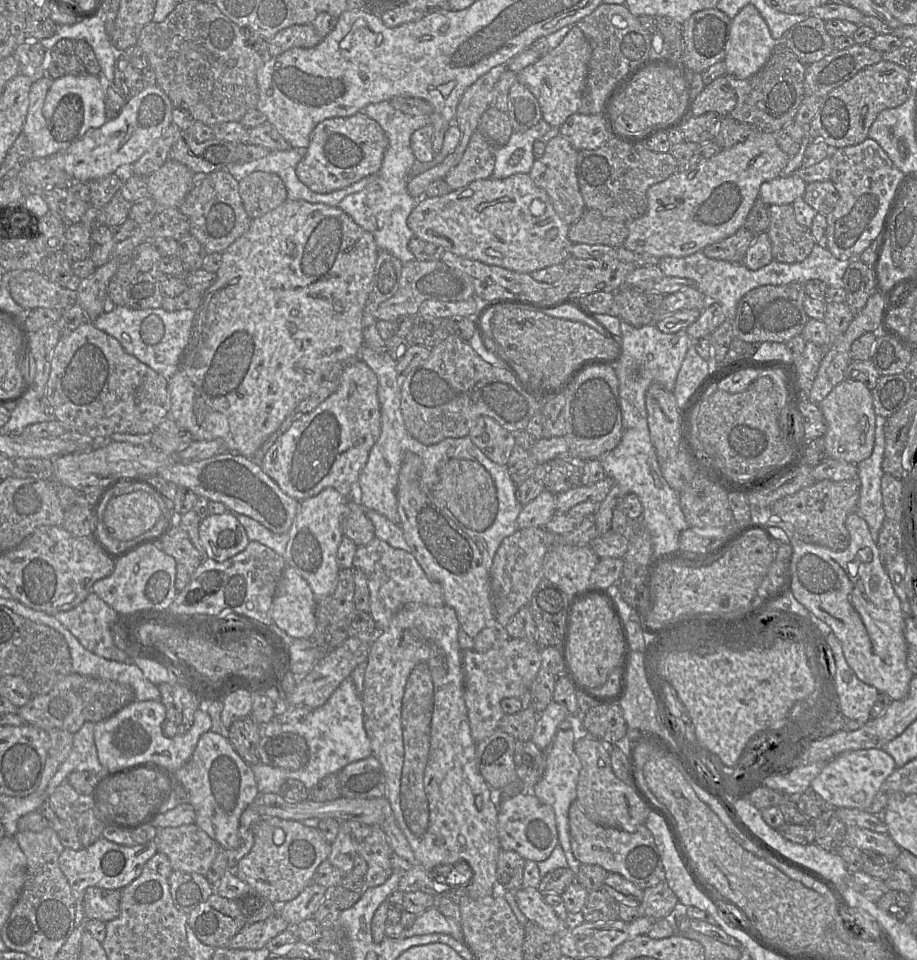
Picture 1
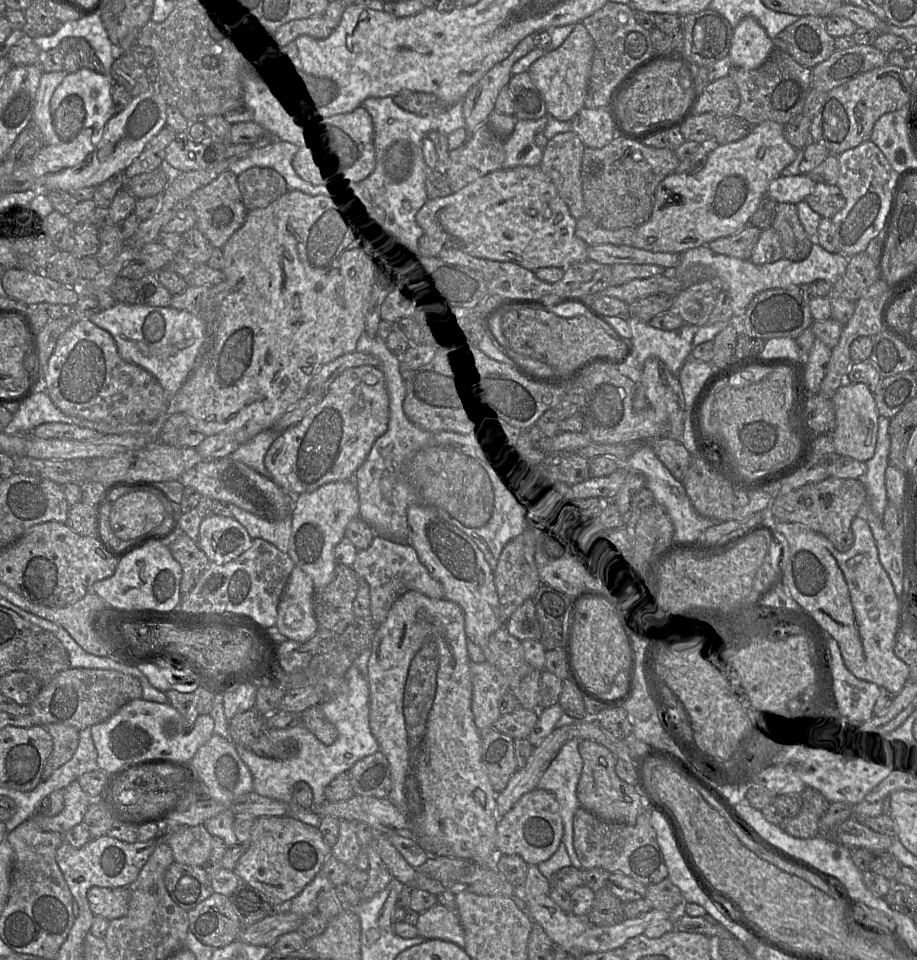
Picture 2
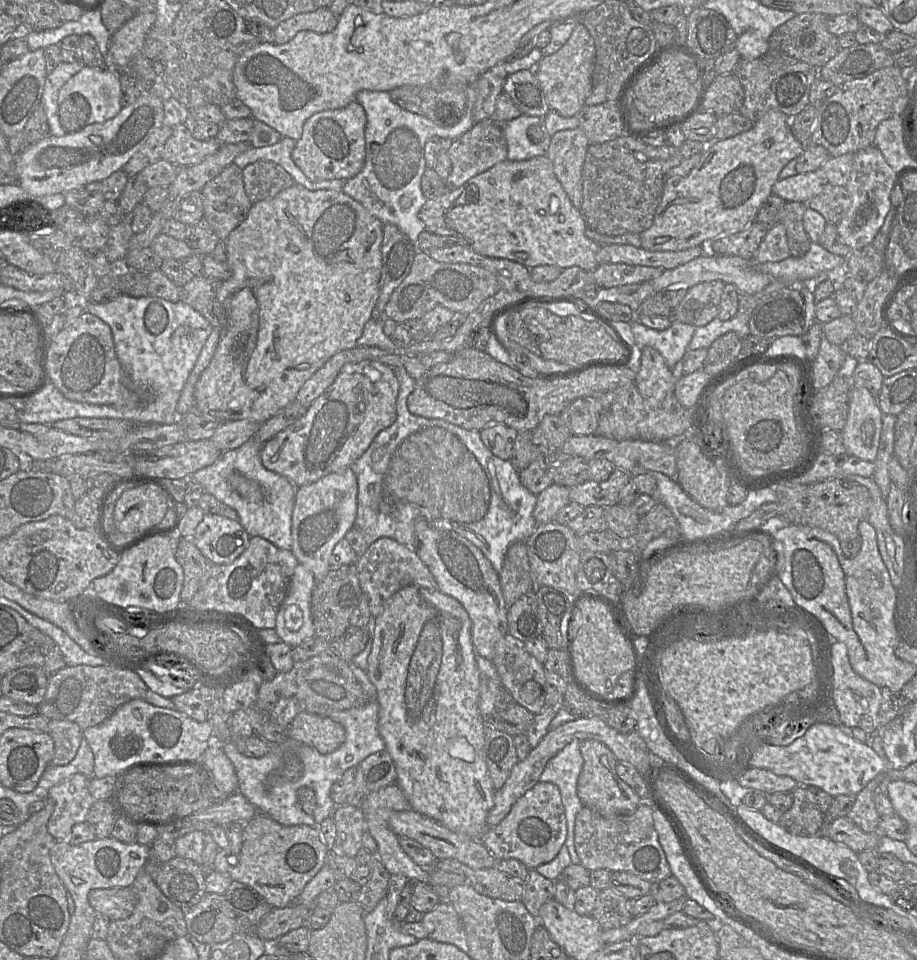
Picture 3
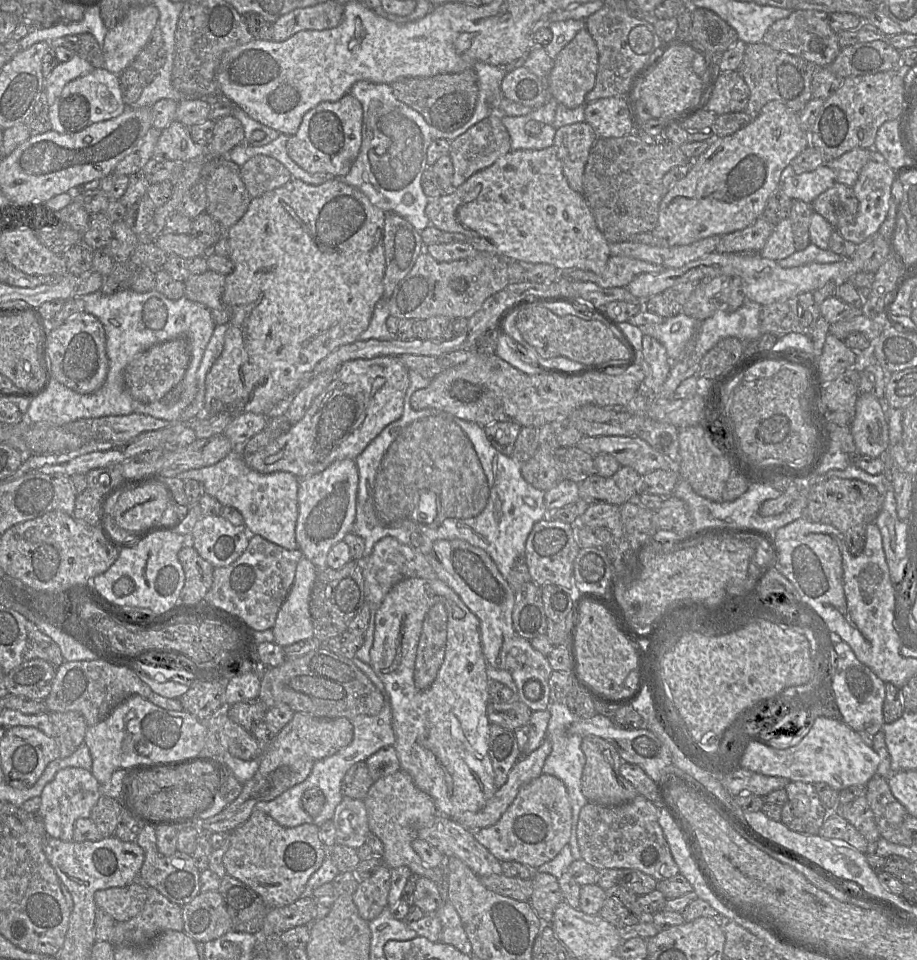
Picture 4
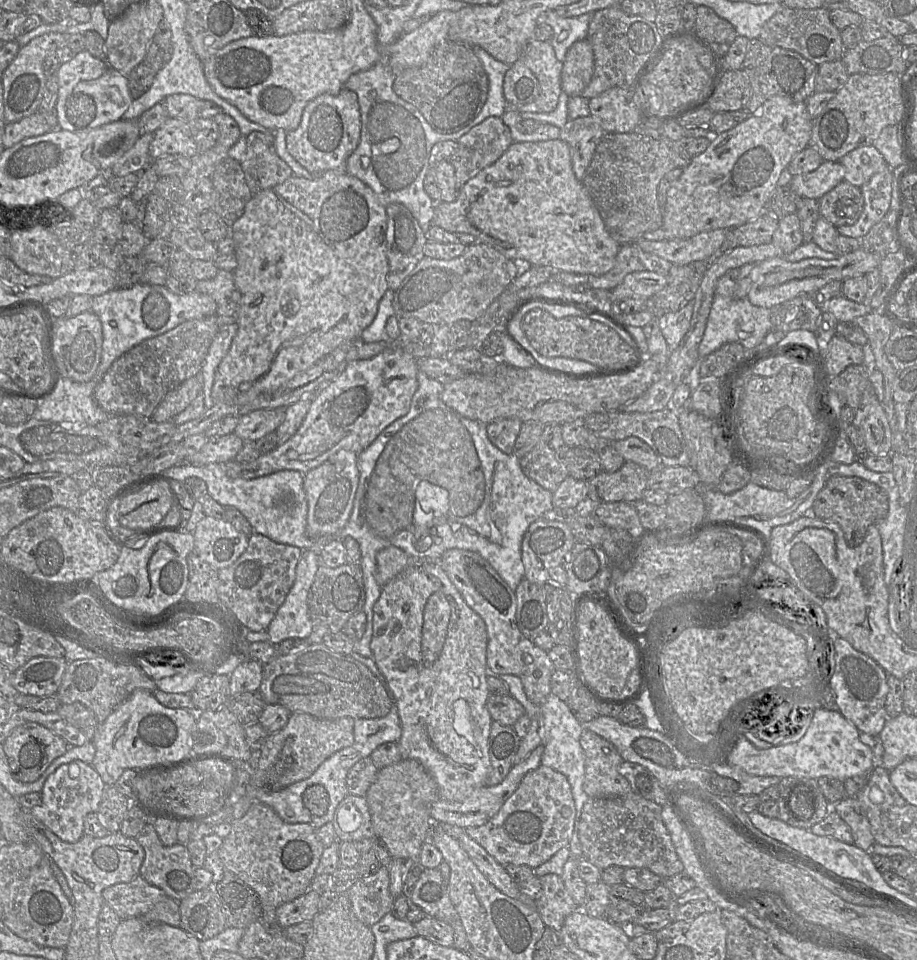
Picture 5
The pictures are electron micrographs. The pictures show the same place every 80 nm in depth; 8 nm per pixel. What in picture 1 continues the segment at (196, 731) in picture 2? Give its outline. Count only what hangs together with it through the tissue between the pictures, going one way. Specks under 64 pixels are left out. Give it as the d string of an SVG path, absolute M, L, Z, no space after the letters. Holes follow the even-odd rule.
M134 700L108 719L95 723L94 742L99 762L104 769L116 769L141 762L172 776L191 758L200 736L210 731L212 720L207 711L198 708L188 731L167 737L162 731L165 718L166 709L161 701Z

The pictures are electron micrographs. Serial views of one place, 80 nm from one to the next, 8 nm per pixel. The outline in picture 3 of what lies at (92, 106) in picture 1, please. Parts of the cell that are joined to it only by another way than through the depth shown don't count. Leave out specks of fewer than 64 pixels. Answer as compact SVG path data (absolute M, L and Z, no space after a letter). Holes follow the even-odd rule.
M84 66L60 89L58 106L72 94L83 94L91 102L93 112L89 118L90 124L112 119L122 109L119 77L113 70Z

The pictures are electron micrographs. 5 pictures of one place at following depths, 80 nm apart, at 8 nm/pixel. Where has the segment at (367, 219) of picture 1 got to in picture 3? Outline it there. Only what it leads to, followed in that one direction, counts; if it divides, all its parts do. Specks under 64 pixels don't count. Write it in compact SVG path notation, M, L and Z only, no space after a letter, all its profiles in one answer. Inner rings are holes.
M477 81L467 87L467 107L460 121L451 127L441 127L431 120L409 112L391 99L386 91L361 90L356 100L366 113L365 142L366 155L362 170L345 181L342 191L361 203L364 208L384 225L397 226L409 240L417 244L418 237L426 227L419 218L419 211L427 198L421 189L421 179L427 169L424 147L431 137L455 140L469 131L475 122L472 107L477 99ZM408 197L412 204L402 207L401 199Z

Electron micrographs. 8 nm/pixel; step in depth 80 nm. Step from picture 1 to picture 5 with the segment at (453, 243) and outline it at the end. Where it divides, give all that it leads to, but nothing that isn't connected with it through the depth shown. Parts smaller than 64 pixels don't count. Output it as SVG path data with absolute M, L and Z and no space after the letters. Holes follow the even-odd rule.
M560 138L540 142L513 142L500 158L470 178L464 186L458 190L458 196L455 201L439 201L434 203L432 225L437 225L450 232L471 234L476 238L476 243L487 244L496 249L506 258L519 262L520 265L545 266L555 269L554 271L563 271L575 274L591 274L594 276L604 275L613 268L616 256L621 246L609 235L603 220L585 187L582 182L575 177L572 168L570 147Z

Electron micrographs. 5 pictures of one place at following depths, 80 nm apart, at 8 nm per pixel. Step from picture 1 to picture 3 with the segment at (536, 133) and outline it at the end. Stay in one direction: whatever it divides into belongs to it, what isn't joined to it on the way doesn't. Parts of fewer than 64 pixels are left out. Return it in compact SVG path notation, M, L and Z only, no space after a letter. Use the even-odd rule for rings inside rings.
M522 114L513 120L498 122L507 140L508 160L521 161L546 155L553 135L544 132L544 139L539 144L531 142L527 135L528 128L532 125L543 125L544 118Z

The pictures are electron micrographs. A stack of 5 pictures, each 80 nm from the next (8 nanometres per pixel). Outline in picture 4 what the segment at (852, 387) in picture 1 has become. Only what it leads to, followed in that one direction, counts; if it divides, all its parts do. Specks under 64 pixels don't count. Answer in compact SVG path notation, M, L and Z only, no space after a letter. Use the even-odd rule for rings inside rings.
M859 394L850 431L858 451L878 458L889 444L886 406L872 394Z

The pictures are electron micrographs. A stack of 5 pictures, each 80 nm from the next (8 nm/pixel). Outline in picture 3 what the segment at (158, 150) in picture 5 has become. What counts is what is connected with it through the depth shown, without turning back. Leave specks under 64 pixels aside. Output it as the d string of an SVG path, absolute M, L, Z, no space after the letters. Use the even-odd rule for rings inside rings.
M179 124L171 128L172 134L164 144L161 158L178 167L198 164L221 147L217 139L196 140L189 124Z

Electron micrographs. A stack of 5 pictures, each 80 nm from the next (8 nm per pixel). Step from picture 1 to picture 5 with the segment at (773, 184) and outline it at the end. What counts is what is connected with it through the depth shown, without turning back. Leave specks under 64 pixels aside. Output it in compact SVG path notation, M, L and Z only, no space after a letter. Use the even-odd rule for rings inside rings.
M823 161L810 173L792 176L788 186L801 198L819 200L842 182L844 175L845 168L839 161Z

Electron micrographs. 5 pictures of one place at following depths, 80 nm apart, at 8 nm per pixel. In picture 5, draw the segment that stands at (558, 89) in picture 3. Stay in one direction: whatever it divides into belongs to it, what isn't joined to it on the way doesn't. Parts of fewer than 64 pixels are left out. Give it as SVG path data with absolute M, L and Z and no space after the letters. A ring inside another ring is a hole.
M576 41L568 49L561 74L561 87L569 97L580 96L594 72L594 53L590 41Z

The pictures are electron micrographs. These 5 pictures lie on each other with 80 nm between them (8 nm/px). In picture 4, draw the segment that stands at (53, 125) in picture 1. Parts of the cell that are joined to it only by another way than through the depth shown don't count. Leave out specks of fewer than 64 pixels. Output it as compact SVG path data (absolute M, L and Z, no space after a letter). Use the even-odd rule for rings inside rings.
M70 95L60 100L60 120L67 133L77 133L92 125L89 123L93 102L81 95Z

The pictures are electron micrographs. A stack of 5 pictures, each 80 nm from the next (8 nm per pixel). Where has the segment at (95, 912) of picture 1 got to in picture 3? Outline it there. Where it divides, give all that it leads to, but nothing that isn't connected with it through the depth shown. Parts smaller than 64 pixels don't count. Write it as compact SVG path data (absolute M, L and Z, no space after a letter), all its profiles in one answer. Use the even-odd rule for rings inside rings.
M126 886L90 890L88 901L97 914L115 921L133 913L138 897L132 886Z

